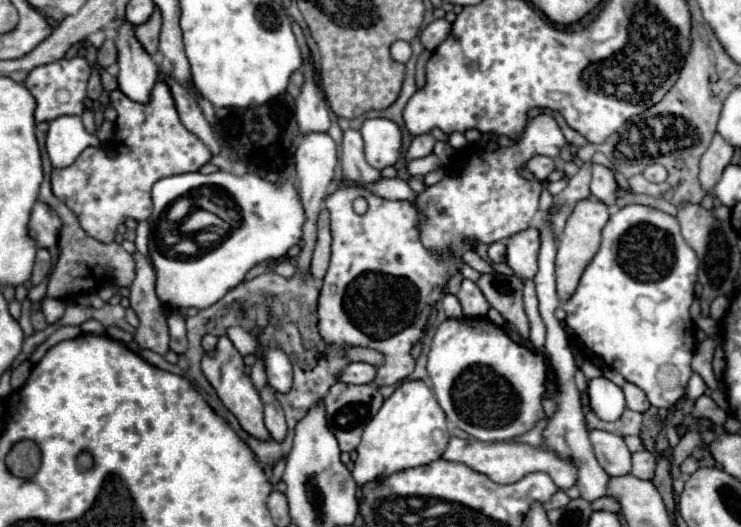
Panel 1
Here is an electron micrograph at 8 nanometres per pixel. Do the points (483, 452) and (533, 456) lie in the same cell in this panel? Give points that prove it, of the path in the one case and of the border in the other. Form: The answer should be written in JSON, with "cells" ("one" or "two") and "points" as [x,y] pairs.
{"cells":"one","points":[[519,456]]}

